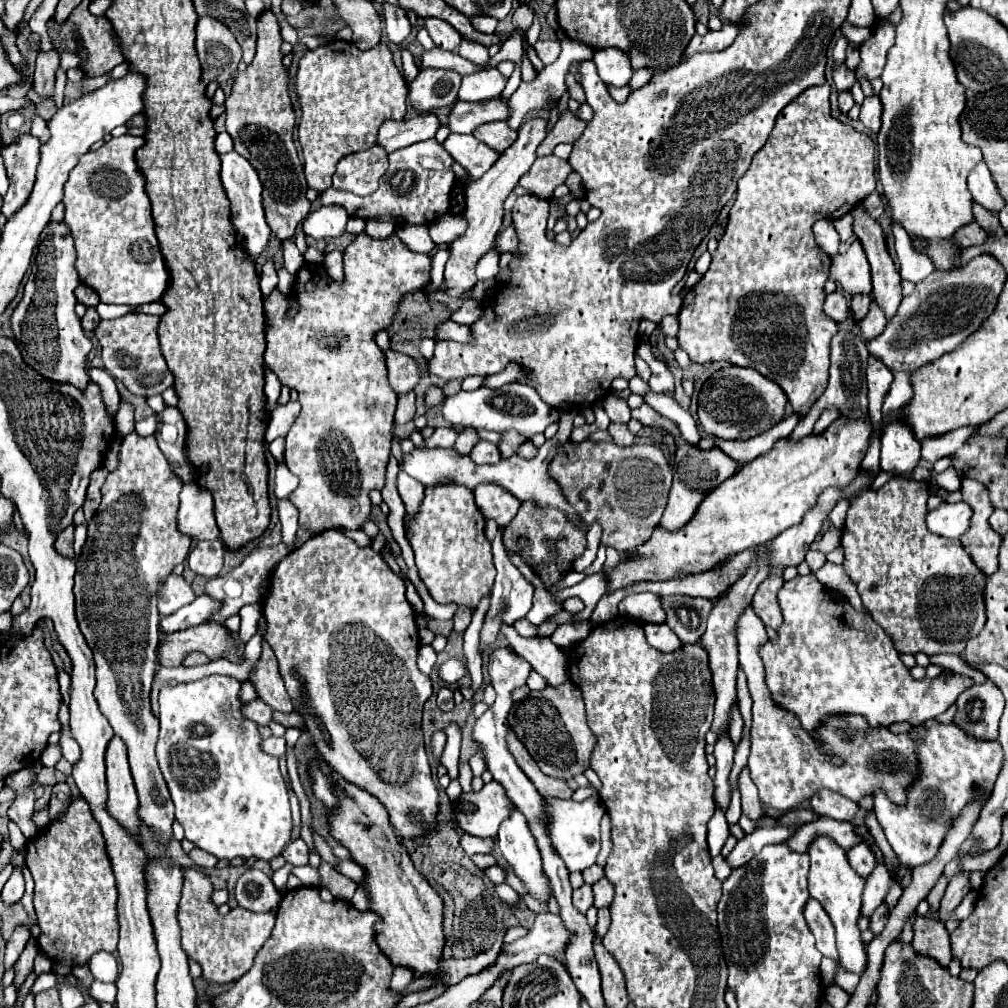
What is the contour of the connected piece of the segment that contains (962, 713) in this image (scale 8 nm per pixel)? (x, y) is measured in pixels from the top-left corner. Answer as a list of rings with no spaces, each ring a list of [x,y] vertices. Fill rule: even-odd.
[[[993,682],[975,684],[959,696],[955,722],[965,726],[969,734],[977,734],[977,738],[997,738],[1003,708],[1003,694]]]

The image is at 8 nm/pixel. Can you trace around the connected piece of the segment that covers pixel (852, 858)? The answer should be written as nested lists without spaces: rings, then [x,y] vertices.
[[[865,842],[855,844],[853,848],[849,848],[849,850],[847,850],[847,860],[849,860],[851,868],[853,868],[859,876],[863,876],[863,878],[867,878],[867,876],[871,874],[871,870],[877,866],[875,856],[873,856],[871,848],[869,848]]]

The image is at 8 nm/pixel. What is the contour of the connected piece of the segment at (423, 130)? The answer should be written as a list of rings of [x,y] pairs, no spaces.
[[[419,114],[413,120],[407,122],[387,122],[379,130],[379,146],[383,146],[387,152],[411,146],[419,140],[435,138],[441,122],[435,114]]]

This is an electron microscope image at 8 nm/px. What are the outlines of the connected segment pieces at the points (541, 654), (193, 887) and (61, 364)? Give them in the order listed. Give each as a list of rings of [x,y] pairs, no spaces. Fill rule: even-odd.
[[[513,626],[505,630],[505,636],[509,638],[513,650],[521,654],[535,672],[539,672],[547,684],[557,686],[563,680],[569,680],[569,660],[567,654],[563,654],[549,638],[523,638],[515,632]]]
[[[183,868],[185,870],[185,884],[183,884],[183,898],[179,902],[179,924],[181,924],[181,946],[187,956],[201,964],[203,978],[213,984],[227,984],[235,982],[253,966],[253,958],[257,950],[263,946],[265,938],[269,938],[275,916],[271,912],[249,912],[241,910],[239,906],[233,908],[227,916],[217,912],[217,906],[211,902],[213,886],[211,880],[199,872],[197,868]]]
[[[51,222],[41,232],[41,242],[33,254],[31,274],[25,284],[21,302],[11,314],[13,340],[25,360],[43,378],[59,384],[71,384],[85,392],[89,384],[87,354],[91,352],[91,340],[83,334],[81,320],[75,314],[77,298],[73,290],[79,286],[75,270],[75,248],[69,228],[59,222]]]

